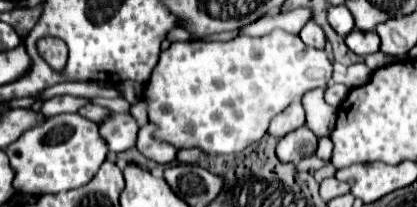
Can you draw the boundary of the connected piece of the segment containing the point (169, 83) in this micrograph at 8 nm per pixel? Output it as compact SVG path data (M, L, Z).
M274 30L266 36L258 36L258 38L252 38L252 36L236 36L234 40L228 40L228 42L172 42L168 50L164 50L160 54L160 60L150 76L150 80L144 84L144 98L148 100L148 116L150 116L150 122L158 126L156 130L156 138L160 140L166 140L178 148L202 148L206 154L234 154L234 152L242 152L248 144L252 142L258 142L264 134L266 134L266 128L268 128L268 122L272 120L274 114L280 114L290 102L302 98L308 90L314 90L314 88L324 88L330 78L332 78L332 62L328 60L326 52L324 50L316 50L316 48L310 48L306 46L300 36L294 36L294 34L288 34L288 32L282 32L282 30Z

